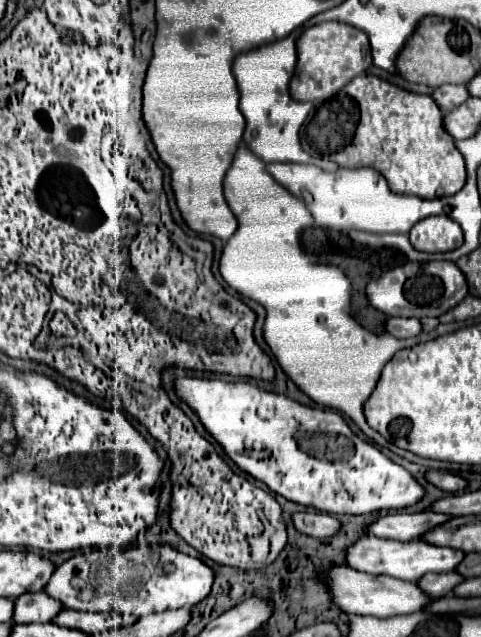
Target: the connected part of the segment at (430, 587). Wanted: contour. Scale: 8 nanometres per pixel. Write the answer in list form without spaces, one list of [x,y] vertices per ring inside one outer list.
[[[450,571],[450,573],[428,573],[416,585],[422,589],[422,593],[428,599],[438,599],[452,593],[456,583],[462,583],[462,581],[464,581],[462,575],[456,575],[456,571]]]

